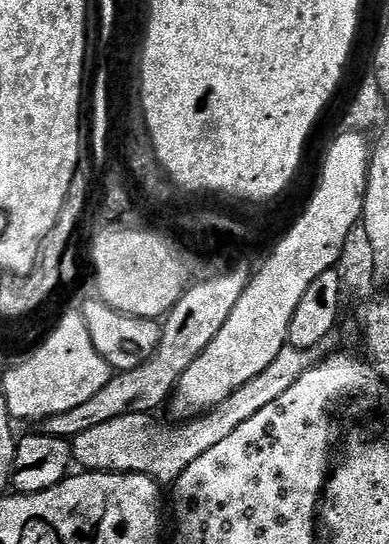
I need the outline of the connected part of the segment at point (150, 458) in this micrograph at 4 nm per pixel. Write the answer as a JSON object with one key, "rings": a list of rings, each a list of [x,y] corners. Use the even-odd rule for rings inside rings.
{"rings":[[[282,348],[280,354],[272,358],[272,366],[240,386],[240,390],[232,393],[224,403],[199,415],[202,417],[192,424],[162,429],[158,428],[153,415],[135,410],[125,412],[120,418],[112,418],[112,422],[92,426],[92,430],[84,430],[84,434],[73,437],[73,463],[88,472],[138,472],[141,476],[153,476],[163,485],[173,485],[182,469],[192,466],[192,462],[196,462],[200,454],[208,454],[208,450],[212,450],[216,442],[224,442],[224,438],[228,438],[228,434],[232,434],[236,426],[248,422],[252,414],[260,414],[260,410],[268,406],[268,402],[276,402],[280,394],[285,394],[295,385],[307,370],[314,367],[314,355],[313,351],[304,348]]]}

